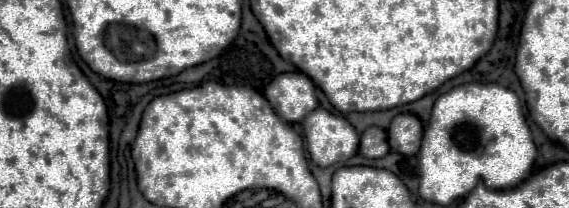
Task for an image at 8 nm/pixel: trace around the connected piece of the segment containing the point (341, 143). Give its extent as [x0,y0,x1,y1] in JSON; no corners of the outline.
[303,108,359,168]

